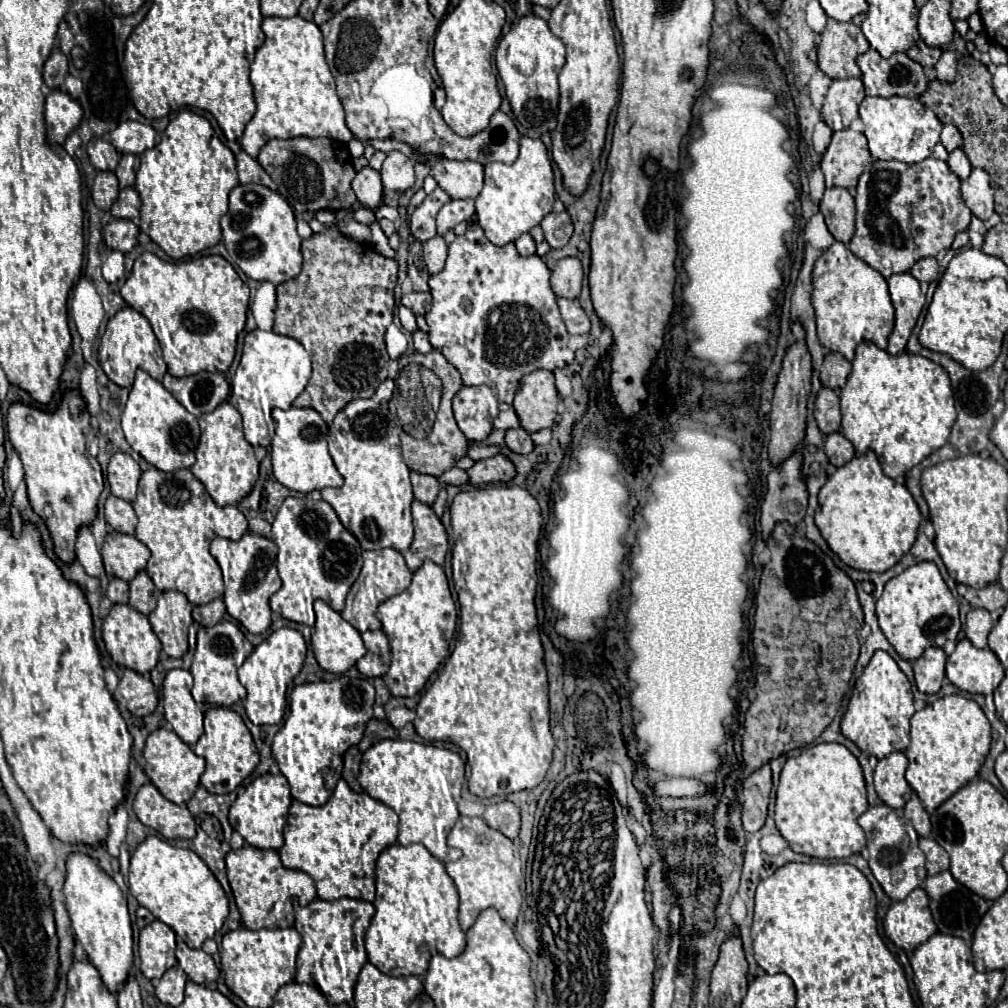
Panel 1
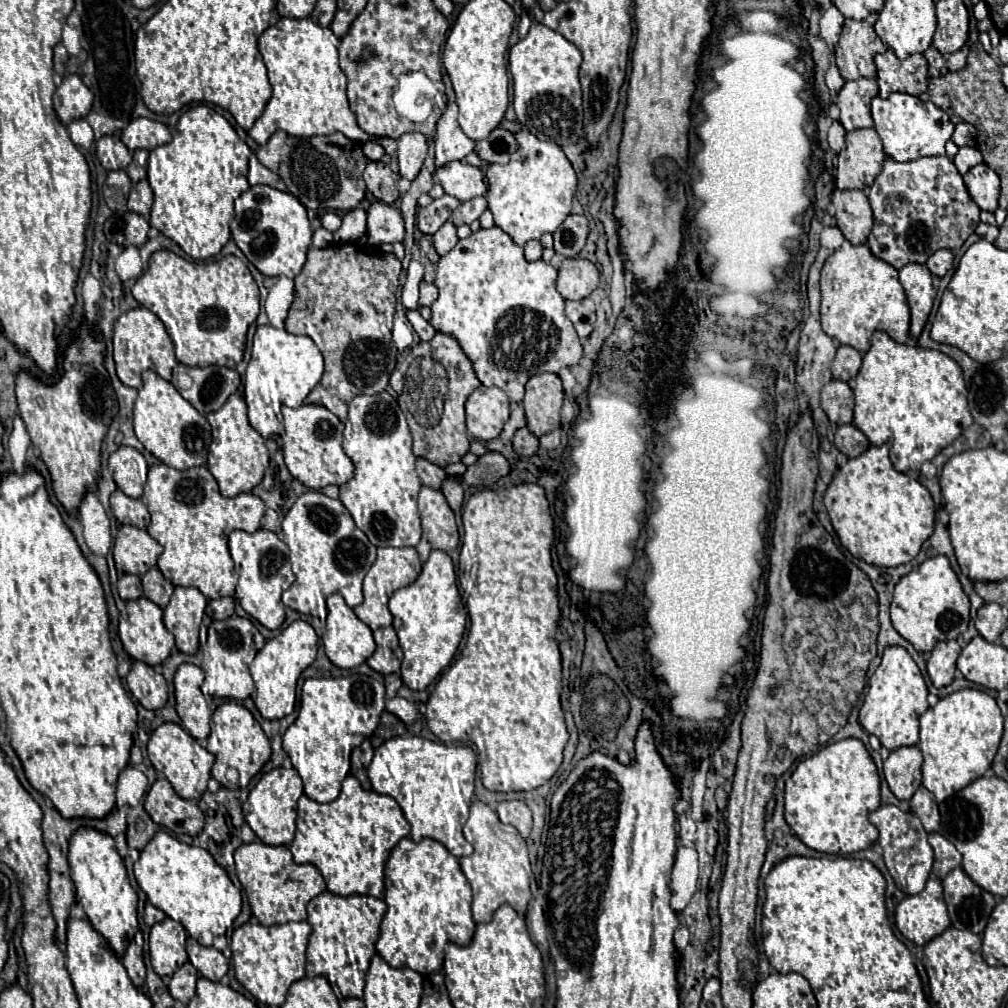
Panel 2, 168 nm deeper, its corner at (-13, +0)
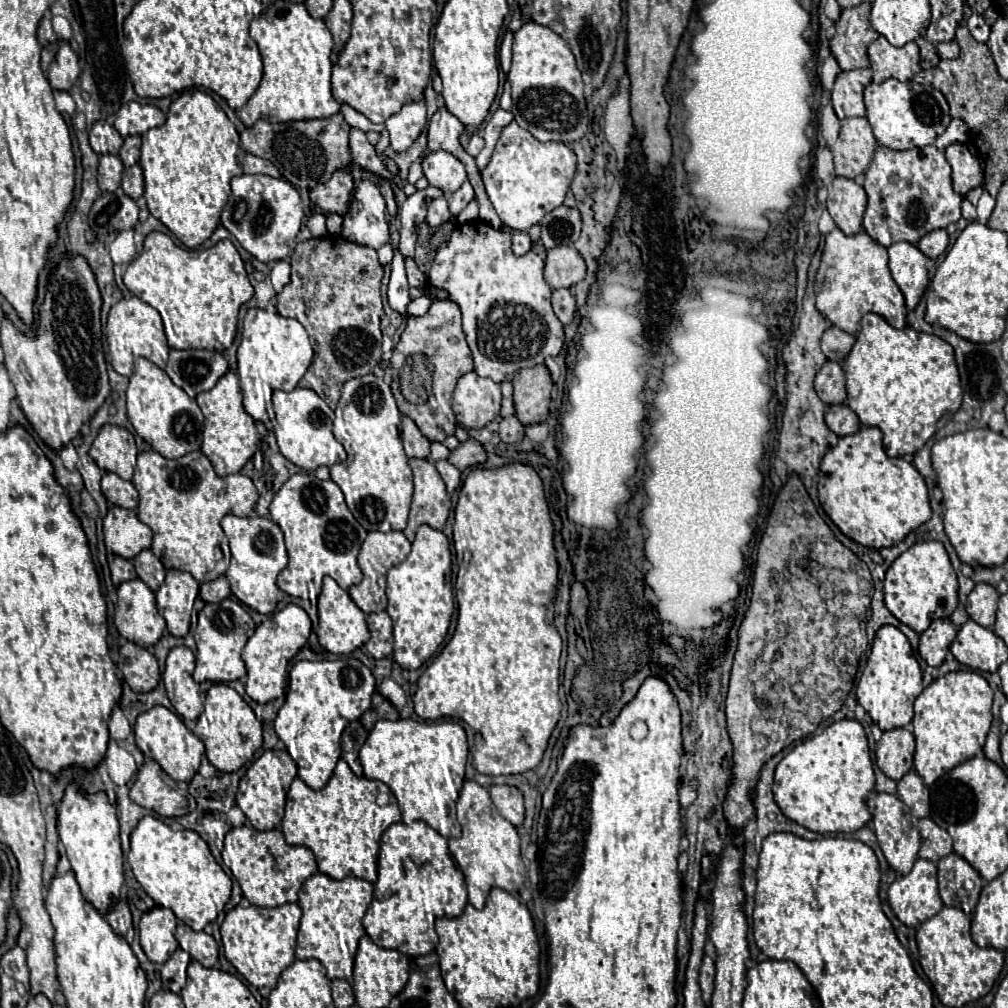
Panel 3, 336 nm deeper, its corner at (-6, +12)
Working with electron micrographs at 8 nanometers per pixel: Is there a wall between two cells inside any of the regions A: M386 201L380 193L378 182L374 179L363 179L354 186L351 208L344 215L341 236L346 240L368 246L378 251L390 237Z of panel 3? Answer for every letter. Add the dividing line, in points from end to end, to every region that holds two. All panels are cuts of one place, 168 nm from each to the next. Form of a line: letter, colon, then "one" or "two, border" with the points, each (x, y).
A: one

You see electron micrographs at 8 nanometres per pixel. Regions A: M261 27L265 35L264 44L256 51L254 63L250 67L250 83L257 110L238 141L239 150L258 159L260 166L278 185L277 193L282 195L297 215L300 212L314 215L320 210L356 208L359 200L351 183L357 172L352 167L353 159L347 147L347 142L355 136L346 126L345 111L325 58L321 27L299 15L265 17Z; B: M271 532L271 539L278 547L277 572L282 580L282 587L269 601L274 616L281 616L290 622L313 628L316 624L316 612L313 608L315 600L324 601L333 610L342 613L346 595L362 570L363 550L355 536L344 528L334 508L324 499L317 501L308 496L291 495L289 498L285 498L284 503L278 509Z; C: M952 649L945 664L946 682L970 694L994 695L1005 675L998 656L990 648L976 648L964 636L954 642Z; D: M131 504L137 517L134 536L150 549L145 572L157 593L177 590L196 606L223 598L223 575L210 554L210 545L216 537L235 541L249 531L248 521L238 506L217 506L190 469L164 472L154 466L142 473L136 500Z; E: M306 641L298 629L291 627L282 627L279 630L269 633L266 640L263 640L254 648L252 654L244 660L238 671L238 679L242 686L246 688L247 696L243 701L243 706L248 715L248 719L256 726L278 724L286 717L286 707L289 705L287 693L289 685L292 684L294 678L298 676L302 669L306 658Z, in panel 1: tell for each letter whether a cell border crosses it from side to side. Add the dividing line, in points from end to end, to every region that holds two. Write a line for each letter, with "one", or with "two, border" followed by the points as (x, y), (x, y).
A: two, border (346, 143), (329, 137), (307, 135), (275, 137), (257, 154), (257, 158)
B: one
C: one
D: one
E: one

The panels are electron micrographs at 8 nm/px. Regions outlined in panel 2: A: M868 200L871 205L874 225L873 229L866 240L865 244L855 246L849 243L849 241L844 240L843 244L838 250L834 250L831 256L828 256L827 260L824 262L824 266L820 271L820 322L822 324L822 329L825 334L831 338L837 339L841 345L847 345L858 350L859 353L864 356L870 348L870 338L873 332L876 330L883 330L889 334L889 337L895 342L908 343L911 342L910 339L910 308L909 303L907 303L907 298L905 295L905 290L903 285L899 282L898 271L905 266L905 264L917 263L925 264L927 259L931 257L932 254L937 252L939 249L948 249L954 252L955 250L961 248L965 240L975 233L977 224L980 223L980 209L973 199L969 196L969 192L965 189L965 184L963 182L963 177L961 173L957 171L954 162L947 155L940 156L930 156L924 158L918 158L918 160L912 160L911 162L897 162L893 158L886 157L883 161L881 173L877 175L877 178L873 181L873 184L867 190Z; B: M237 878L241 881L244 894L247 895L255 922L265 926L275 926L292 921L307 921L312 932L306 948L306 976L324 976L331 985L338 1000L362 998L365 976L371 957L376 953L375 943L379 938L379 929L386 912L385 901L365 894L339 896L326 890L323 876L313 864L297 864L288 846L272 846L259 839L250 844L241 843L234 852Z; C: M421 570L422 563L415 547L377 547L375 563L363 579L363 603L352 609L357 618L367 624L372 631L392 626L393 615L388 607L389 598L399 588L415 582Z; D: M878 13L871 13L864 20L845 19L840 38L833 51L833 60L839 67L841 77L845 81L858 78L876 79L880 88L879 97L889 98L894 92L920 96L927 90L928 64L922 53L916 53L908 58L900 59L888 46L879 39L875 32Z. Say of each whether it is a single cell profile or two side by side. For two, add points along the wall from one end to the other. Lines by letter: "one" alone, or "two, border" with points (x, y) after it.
A: two, border (865, 243), (878, 257), (884, 259), (898, 270)
B: two, border (325, 890), (315, 895), (306, 904), (306, 920)
C: one
D: two, border (887, 49), (873, 57), (876, 78)

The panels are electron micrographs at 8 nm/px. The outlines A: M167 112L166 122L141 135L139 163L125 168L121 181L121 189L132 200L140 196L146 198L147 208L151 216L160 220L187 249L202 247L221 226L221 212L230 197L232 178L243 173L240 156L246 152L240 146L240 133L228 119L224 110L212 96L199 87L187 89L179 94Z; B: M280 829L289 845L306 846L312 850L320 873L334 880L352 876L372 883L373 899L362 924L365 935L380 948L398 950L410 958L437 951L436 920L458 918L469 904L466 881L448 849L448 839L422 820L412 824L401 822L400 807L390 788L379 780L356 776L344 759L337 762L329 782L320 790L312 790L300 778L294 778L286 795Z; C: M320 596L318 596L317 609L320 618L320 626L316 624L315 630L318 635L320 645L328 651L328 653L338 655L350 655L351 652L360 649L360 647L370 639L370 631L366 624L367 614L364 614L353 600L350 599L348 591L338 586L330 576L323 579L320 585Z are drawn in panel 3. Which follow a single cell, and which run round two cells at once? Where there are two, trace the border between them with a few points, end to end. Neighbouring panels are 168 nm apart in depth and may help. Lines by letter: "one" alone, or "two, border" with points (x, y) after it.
A: two, border (139, 163), (144, 178), (143, 195)
B: two, border (400, 821), (393, 823), (380, 836), (376, 863), (377, 873), (373, 885)
C: one

